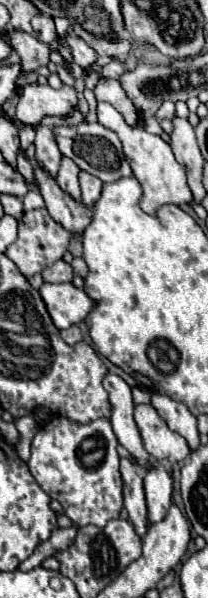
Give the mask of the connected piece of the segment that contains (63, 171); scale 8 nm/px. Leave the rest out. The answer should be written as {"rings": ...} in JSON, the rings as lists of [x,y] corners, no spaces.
{"rings":[[[63,156],[61,168],[57,172],[57,182],[75,200],[81,200],[81,194],[79,194],[79,172],[81,172],[81,168],[71,158]]]}

